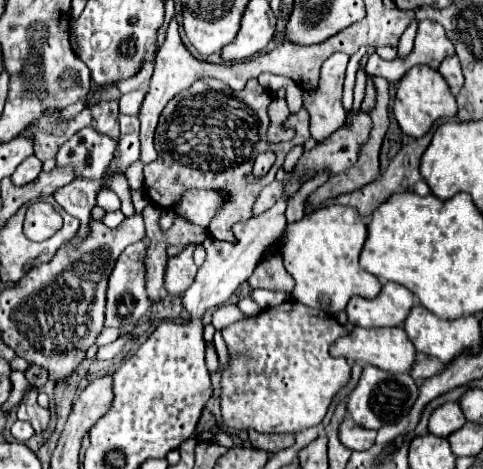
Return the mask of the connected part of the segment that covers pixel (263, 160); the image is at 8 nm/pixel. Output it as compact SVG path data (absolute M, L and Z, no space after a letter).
M264 152L264 154L258 154L256 158L256 170L260 172L260 176L264 176L268 172L268 168L272 168L274 164L274 152Z

